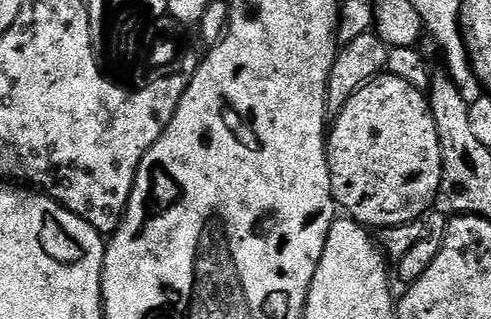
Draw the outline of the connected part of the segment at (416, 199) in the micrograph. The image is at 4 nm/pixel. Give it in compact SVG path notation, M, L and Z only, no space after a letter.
M384 73L364 83L329 127L331 192L348 216L368 229L422 220L443 186L443 158L428 96L401 77Z

